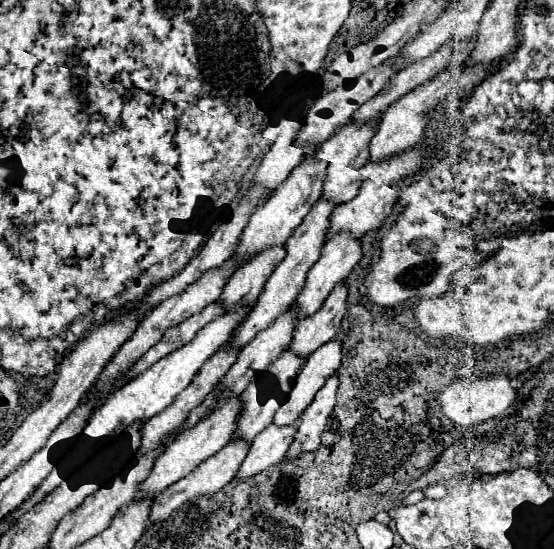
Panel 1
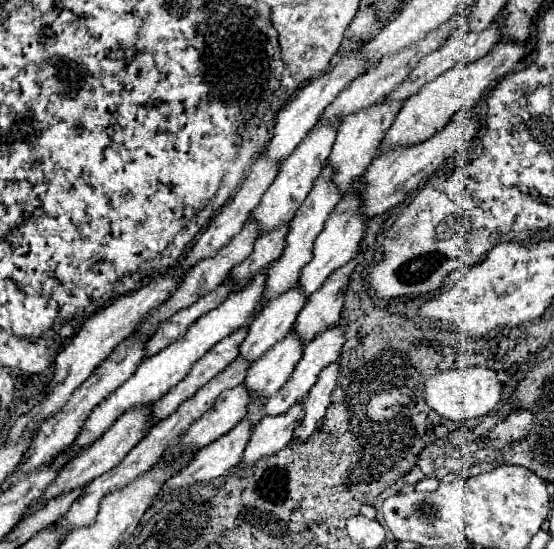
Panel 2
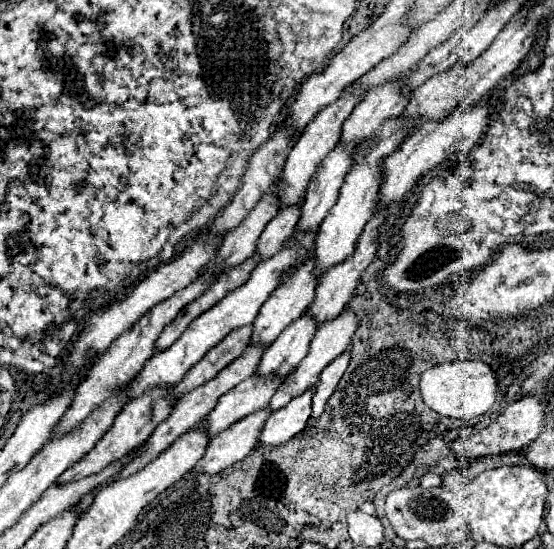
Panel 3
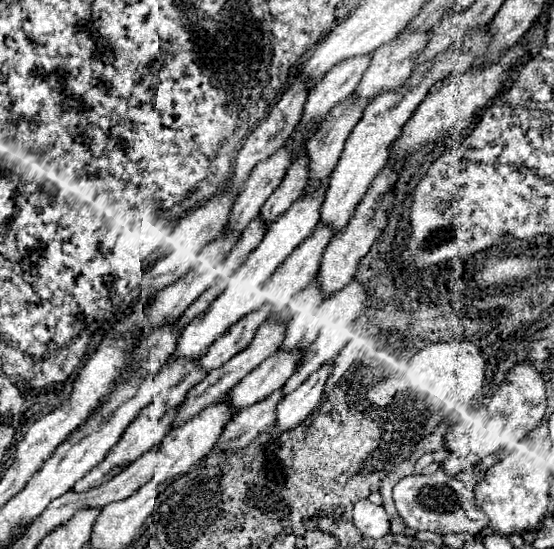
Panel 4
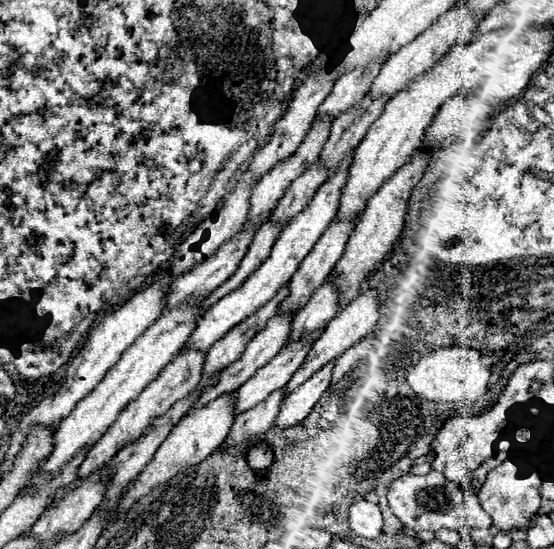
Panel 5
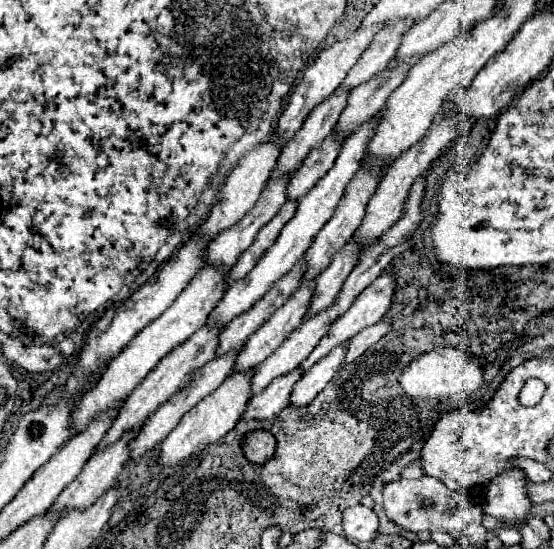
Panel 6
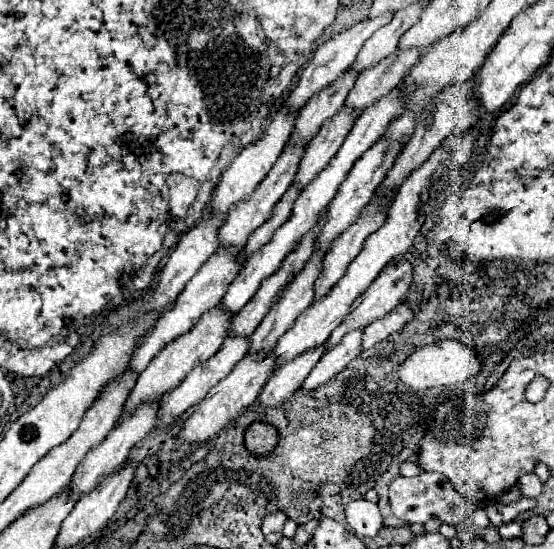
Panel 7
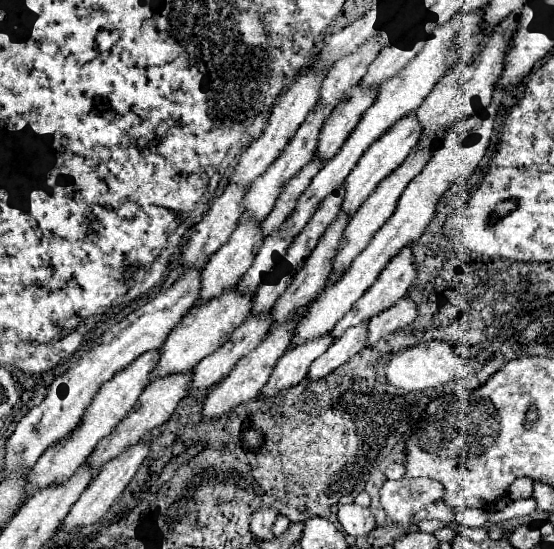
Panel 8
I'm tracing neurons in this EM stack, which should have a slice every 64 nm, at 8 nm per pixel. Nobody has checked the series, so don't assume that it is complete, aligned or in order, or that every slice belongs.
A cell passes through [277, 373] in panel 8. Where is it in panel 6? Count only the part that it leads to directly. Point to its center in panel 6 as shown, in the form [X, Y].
[267, 406]

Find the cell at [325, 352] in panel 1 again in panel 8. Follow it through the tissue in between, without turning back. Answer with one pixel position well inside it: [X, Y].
[393, 282]

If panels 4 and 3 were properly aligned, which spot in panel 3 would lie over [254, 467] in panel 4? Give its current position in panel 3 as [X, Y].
[248, 475]

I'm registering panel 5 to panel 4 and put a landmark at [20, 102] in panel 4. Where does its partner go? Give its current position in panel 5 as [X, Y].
[24, 99]

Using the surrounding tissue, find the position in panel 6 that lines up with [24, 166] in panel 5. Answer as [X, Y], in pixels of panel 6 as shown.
[26, 161]

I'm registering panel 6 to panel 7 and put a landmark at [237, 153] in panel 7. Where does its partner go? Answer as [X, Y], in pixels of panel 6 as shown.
[243, 149]

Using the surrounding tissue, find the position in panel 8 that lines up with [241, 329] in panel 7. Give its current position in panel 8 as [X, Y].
[247, 325]

